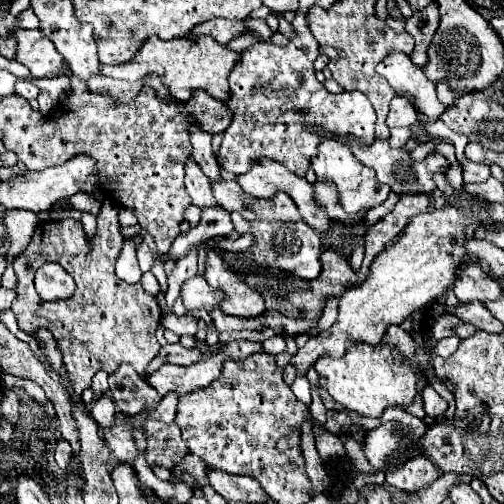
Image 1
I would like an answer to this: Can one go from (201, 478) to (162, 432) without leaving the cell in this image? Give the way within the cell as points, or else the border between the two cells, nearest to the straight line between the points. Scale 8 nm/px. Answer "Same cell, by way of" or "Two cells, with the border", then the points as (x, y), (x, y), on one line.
Two cells, with the border (171, 470), (174, 467), (176, 467), (176, 465), (179, 465), (180, 461), (182, 461), (182, 459), (184, 459), (184, 457), (189, 452)

